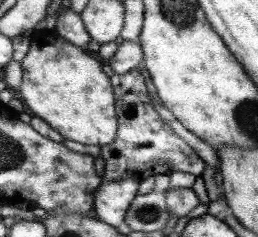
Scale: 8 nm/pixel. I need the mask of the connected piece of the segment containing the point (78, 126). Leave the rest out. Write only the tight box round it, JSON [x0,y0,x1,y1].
[22,36,119,147]

